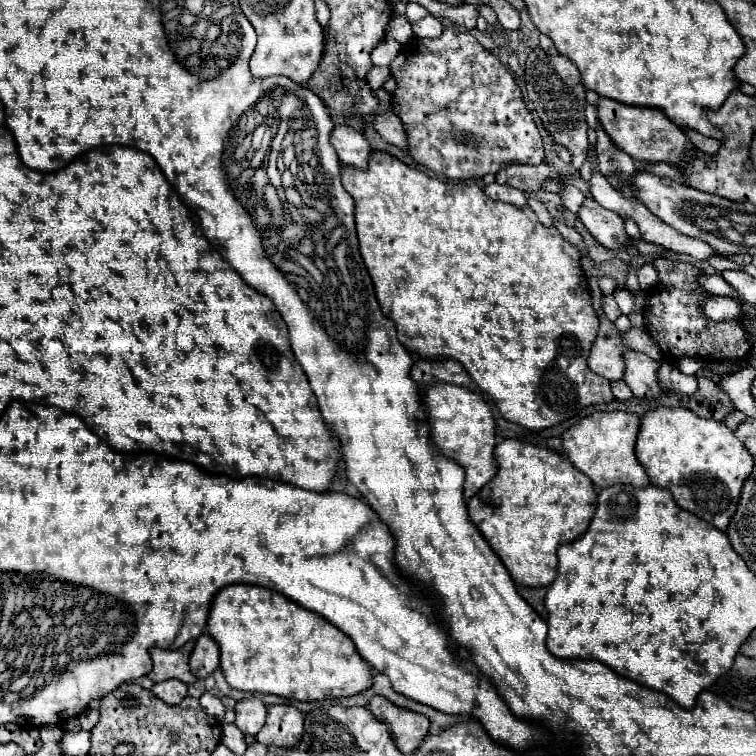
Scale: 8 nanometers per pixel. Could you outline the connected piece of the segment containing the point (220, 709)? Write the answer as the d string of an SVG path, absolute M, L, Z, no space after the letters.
M204 692L204 694L200 696L200 704L202 704L202 708L204 708L204 710L206 710L210 716L216 716L218 720L222 720L222 718L224 718L226 708L224 708L222 700L220 700L220 698L216 698L214 694Z

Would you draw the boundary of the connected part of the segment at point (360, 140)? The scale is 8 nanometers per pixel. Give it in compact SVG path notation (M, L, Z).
M336 126L332 132L332 146L336 148L344 166L366 170L372 148L360 132L356 132L350 126Z

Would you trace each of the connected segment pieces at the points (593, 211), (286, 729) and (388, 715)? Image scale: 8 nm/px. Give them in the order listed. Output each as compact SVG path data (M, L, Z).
M594 198L584 200L578 218L588 228L588 232L606 248L620 250L632 244L632 238L624 232L624 220L618 214L600 208L600 204Z
M270 706L268 718L256 740L266 746L294 748L302 738L304 718L294 706Z
M374 696L368 704L368 710L380 722L384 722L388 726L392 740L402 754L414 752L428 734L428 728L430 728L428 718L424 718L422 714L416 714L416 712L400 710L400 708L392 706L386 698Z

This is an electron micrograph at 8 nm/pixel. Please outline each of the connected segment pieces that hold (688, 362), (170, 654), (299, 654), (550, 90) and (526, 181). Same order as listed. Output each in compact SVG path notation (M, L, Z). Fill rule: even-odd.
M683 356L678 360L678 369L686 375L695 375L704 366L704 360Z
M194 642L184 644L184 652L180 652L180 650L152 648L150 656L152 656L152 662L154 662L154 668L148 674L148 678L152 682L164 682L164 680L176 678L180 682L194 684L198 678L188 668L188 658L190 658L192 648L194 648Z
M232 584L222 588L214 598L206 628L220 646L220 668L226 676L226 682L236 690L314 702L326 698L354 696L372 686L372 668L358 654L354 642L336 626L326 622L320 614L298 606L276 590L254 584Z
M542 48L530 52L524 68L526 80L526 100L530 112L536 112L536 120L542 124L544 130L552 136L558 146L564 146L572 154L572 166L580 174L584 164L584 146L588 146L588 124L584 118L584 86L580 80L580 72L574 62L566 56L548 56Z
M542 162L538 166L512 164L512 166L506 166L504 170L500 170L500 174L496 174L496 182L508 184L522 192L536 192L544 184L544 178L550 178L550 176L560 178L558 172L554 170L554 166L548 162Z

